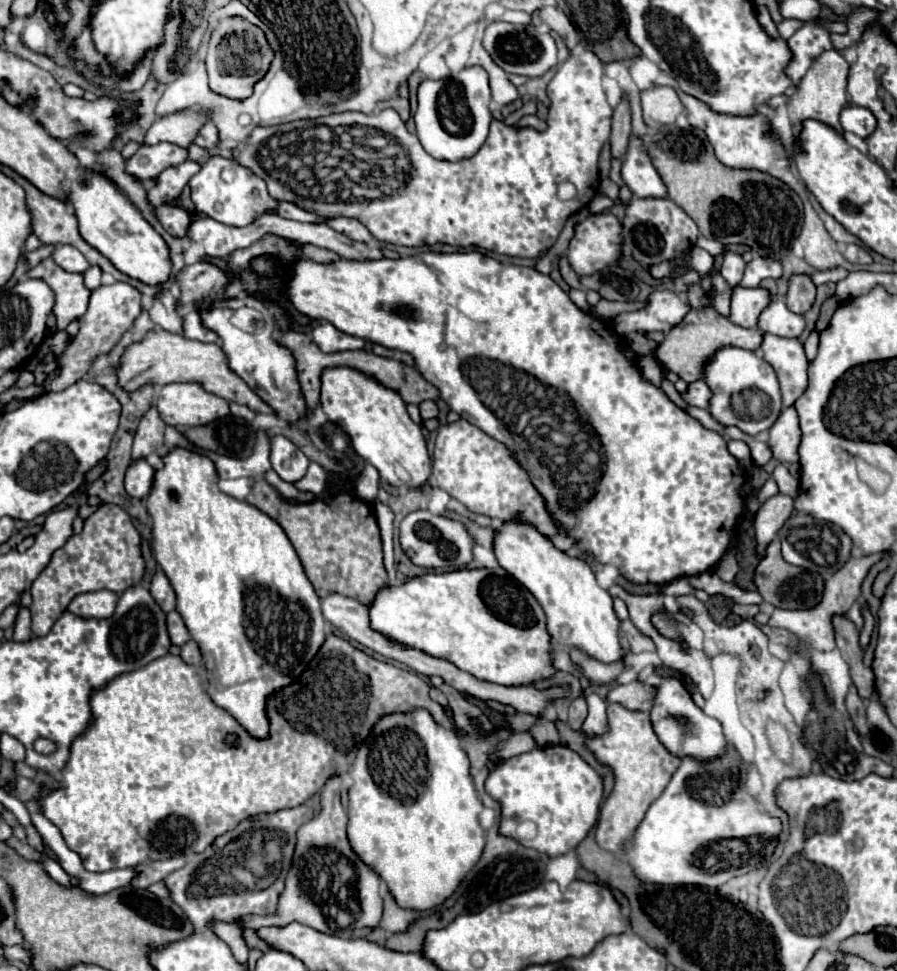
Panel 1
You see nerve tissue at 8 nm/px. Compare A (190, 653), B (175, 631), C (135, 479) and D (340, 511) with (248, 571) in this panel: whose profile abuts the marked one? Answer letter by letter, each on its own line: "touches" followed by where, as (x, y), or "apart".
A: touches (199, 650)
B: touches (184, 623)
C: touches (152, 484)
D: touches (290, 544)

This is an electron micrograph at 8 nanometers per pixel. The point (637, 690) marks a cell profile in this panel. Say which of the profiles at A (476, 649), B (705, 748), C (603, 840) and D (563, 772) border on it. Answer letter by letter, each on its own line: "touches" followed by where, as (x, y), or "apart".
A: apart
B: touches (652, 699)
C: touches (626, 707)
D: apart

